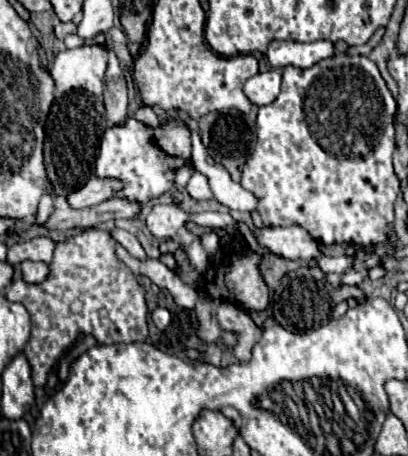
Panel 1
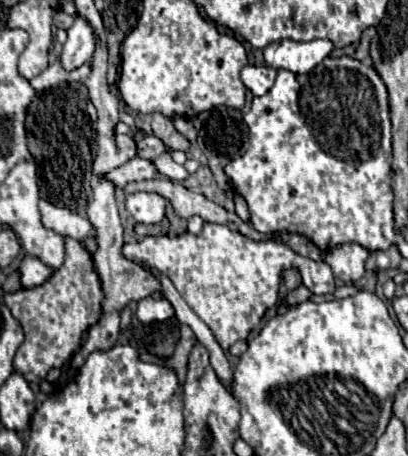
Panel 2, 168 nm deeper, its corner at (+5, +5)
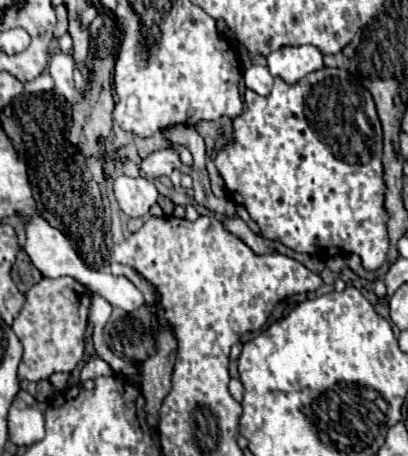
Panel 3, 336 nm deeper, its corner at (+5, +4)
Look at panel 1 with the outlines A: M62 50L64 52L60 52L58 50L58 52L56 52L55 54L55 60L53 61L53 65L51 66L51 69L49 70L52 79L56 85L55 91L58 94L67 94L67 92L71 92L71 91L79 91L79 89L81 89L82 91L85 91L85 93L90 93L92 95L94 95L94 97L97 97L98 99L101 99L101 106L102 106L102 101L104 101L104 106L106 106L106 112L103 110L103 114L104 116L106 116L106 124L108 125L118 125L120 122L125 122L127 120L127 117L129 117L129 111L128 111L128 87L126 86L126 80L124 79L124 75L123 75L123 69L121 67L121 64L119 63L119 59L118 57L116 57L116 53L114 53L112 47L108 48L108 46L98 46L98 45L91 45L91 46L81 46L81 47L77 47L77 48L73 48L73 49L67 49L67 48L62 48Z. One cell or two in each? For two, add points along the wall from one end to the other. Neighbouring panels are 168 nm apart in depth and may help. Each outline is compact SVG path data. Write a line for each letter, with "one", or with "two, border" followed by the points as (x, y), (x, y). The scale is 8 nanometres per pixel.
A: two, border (108, 48), (104, 73), (101, 98)

